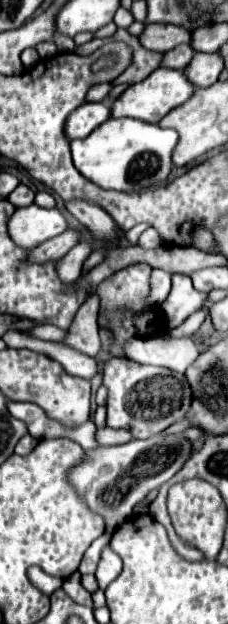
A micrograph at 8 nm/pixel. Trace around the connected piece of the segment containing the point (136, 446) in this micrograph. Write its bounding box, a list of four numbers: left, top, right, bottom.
[69,434,193,532]

